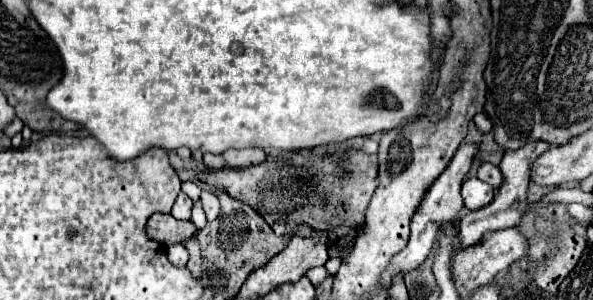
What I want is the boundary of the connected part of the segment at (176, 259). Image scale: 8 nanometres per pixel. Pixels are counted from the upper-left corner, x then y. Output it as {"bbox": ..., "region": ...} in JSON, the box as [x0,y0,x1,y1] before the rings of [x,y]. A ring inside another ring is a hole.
{"bbox":[167,244,189,266],"region":[[[173,244],[167,248],[167,254],[169,254],[169,260],[175,264],[175,266],[185,266],[187,260],[189,260],[189,252],[183,244]]]}

